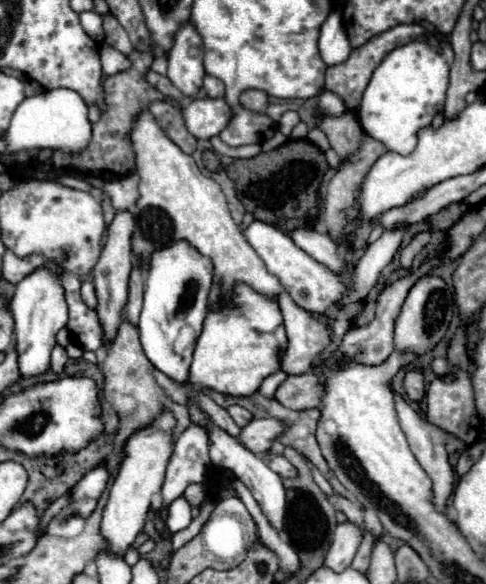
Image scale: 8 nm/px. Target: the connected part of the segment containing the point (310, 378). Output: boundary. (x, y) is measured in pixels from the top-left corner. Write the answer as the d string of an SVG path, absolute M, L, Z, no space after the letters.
M320 370L308 372L304 376L288 376L278 386L274 398L290 410L318 408L320 406L320 396L322 396L318 376L320 376Z

